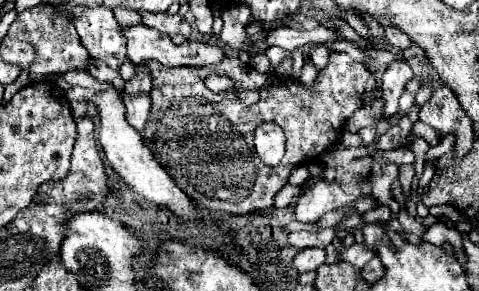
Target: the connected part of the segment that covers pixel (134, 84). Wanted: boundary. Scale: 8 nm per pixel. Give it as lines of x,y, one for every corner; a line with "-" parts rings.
136,67
136,77
124,85
126,95
148,95
150,89
152,89
150,73
144,69
138,69
138,67

